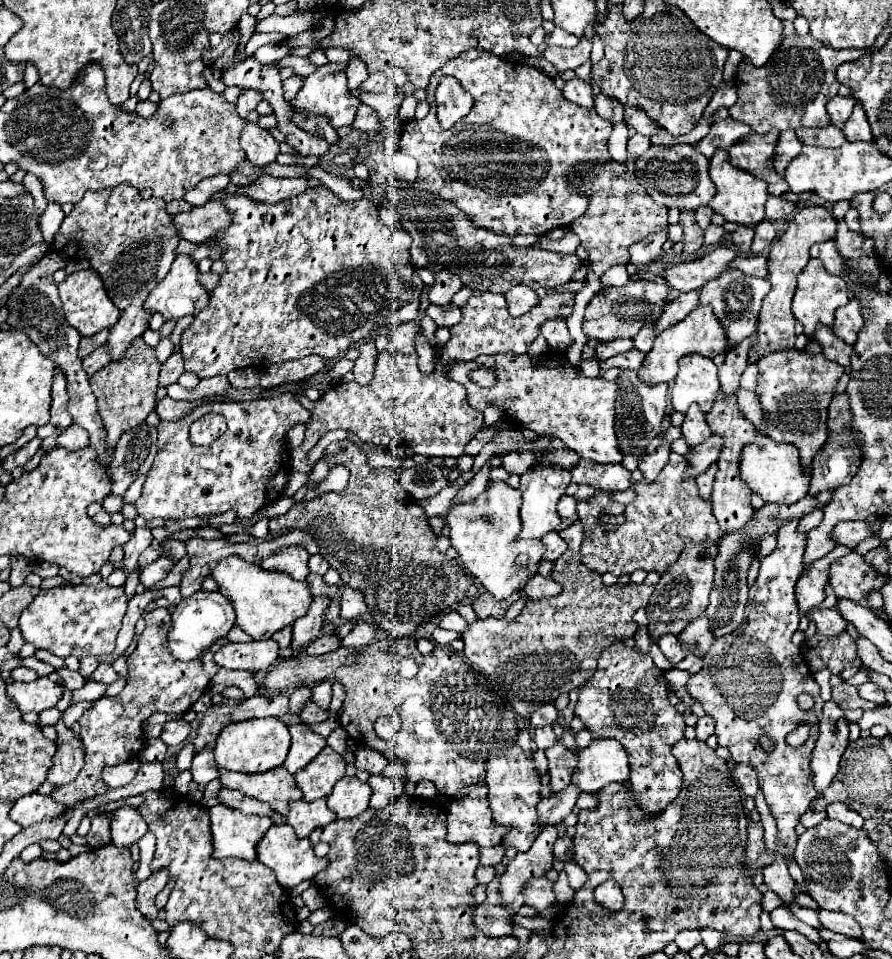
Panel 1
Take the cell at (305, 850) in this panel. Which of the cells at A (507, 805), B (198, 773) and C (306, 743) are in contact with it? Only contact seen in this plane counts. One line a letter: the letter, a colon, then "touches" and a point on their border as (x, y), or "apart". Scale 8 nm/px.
A: apart
B: apart
C: apart

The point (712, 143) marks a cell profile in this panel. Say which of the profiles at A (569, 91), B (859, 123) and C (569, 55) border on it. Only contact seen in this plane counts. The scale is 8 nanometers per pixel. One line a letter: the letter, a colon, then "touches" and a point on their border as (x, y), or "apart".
A: apart
B: apart
C: apart

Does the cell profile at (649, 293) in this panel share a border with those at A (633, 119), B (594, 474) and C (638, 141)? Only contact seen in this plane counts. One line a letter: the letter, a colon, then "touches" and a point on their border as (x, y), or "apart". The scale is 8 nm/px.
A: apart
B: apart
C: apart

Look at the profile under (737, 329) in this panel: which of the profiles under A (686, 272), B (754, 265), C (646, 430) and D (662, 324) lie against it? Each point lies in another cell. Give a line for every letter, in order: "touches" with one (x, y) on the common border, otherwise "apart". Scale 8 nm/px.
A: touches (713, 278)
B: touches (747, 274)
C: apart
D: touches (697, 297)

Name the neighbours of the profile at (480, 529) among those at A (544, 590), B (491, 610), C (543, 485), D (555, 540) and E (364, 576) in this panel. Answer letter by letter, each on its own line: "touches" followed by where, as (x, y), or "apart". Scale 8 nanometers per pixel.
A: touches (529, 579)
B: touches (503, 599)
C: touches (521, 520)
D: touches (544, 547)
E: touches (466, 570)

